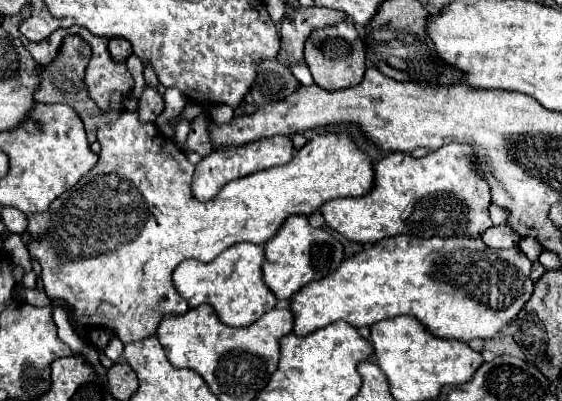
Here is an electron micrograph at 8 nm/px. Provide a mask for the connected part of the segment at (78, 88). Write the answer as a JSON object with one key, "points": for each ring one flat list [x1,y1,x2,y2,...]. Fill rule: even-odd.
{"points":[[67,36,59,48,59,54,53,62,49,62,47,66,39,66,39,88,35,90,35,100,37,102,43,102,43,104,53,104,53,102,61,102,61,104,69,104,77,114,79,118,83,120,85,124,85,132,87,132,87,140,89,144,95,142,95,130,97,126,101,124,107,124,107,122,113,122,121,112,123,112,123,96,119,92,111,94,111,106,107,112,99,110,99,106,95,106,93,98,89,96,89,90,85,86,85,68,87,68,87,62,91,58,91,48,87,42,81,40,81,36]]}

